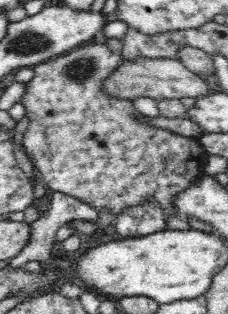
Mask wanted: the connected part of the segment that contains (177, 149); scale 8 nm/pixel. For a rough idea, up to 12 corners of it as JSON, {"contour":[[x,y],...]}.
{"contour":[[93,43],[32,66],[17,101],[50,192],[117,217],[205,174],[198,138],[104,81]]}

